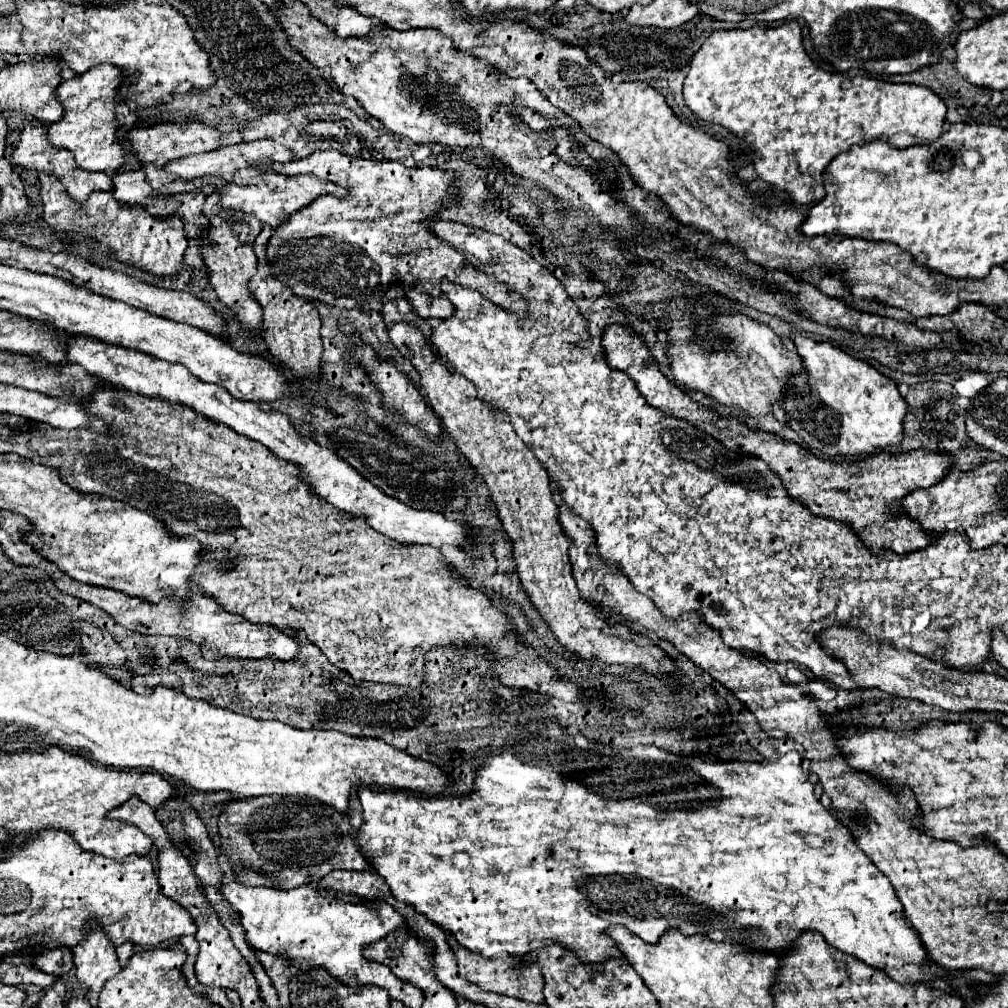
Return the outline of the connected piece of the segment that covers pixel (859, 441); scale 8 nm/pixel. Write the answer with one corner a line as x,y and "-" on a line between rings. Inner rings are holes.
794,335
792,341
808,375
790,383
782,409
788,415
788,425
812,451
820,451
828,459
836,455
870,457
884,447
900,445
908,405
892,379
830,343
816,343
802,335

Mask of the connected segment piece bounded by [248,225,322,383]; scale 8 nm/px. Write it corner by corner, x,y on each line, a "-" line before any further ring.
264,225
262,233
254,241
254,253
258,257
258,271
248,283
250,293
256,297
256,301
264,309
262,339
266,341
270,355
278,363
282,363
284,367
294,371
294,375
316,383
316,381
320,381
320,363
322,363
320,317
318,317
318,311
312,307
312,303
308,299
300,299
300,297
292,295
292,291
288,291
288,287
284,287
276,279
272,279
272,275
268,275
268,271
264,269
264,265
266,265
264,247
266,247
272,231
274,231
274,227

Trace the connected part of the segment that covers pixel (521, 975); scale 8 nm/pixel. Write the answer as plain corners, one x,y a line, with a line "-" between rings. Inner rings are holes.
448,937
448,943
452,947
452,953
456,955
458,961
458,973
460,977
464,977
466,981
482,987
484,991
494,991
494,993
502,993
508,997
516,997
522,1001
532,1001
532,1003
542,1003
544,995
544,979
540,973
538,963
522,963
522,959
510,957
509,955
499,955
498,957
484,957
476,951
470,951
466,947
460,947
460,943
456,943
454,937

